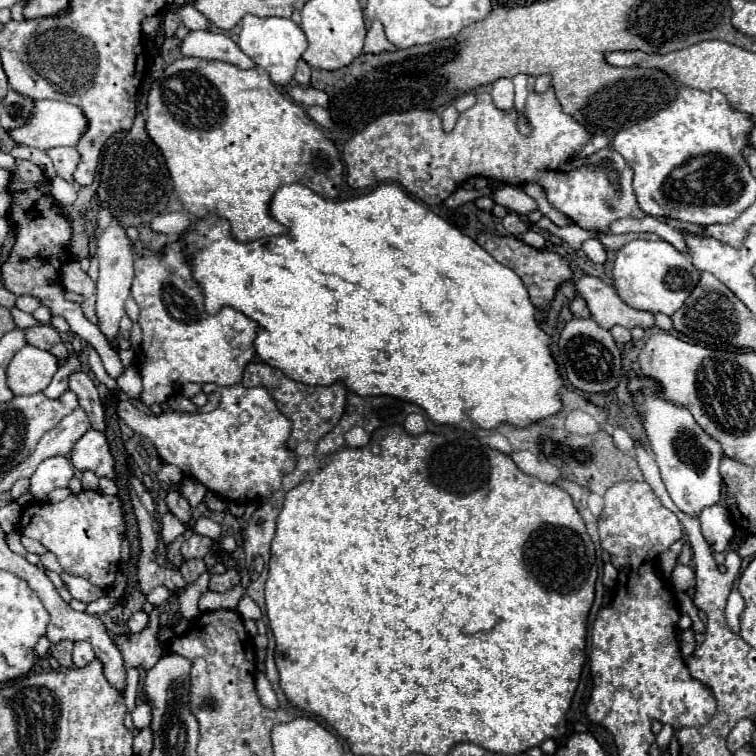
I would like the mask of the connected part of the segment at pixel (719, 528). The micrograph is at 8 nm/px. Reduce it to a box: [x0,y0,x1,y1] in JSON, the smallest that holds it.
[700,504,734,552]

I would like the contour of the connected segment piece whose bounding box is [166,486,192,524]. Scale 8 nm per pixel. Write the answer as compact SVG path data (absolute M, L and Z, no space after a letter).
M174 486L174 490L168 492L166 496L166 504L170 508L170 512L182 522L182 524L188 524L192 520L192 512L190 512L190 504L186 498L182 498Z

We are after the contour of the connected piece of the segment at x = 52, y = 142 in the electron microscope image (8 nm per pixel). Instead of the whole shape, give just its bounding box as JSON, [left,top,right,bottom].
[10,100,88,150]

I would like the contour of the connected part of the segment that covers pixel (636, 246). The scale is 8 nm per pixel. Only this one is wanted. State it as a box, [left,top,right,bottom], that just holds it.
[612,240,700,316]

